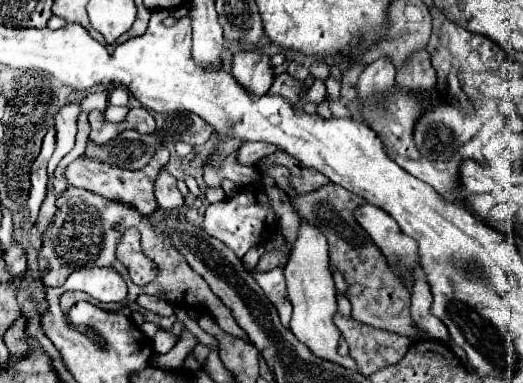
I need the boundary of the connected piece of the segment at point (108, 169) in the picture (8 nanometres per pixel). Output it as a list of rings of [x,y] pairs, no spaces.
[[[160,147],[156,151],[154,159],[150,161],[150,165],[146,165],[142,171],[122,171],[118,167],[112,167],[112,165],[106,165],[106,163],[100,163],[100,161],[94,161],[90,157],[78,157],[76,161],[72,161],[66,167],[66,179],[74,187],[84,187],[84,189],[94,191],[94,193],[98,193],[98,195],[102,195],[107,199],[122,201],[126,205],[138,207],[140,213],[152,213],[154,209],[158,209],[156,199],[154,199],[154,193],[152,193],[152,185],[154,185],[154,179],[158,177],[158,171],[168,163],[168,159],[170,159],[168,149],[166,147]]]

